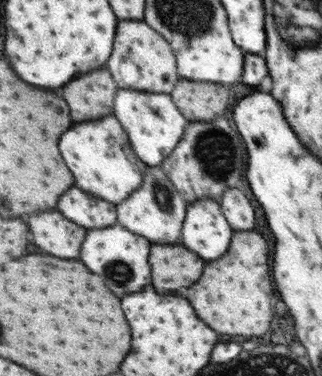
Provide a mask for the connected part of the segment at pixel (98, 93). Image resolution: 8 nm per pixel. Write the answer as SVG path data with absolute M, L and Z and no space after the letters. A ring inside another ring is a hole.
M98 69L74 79L74 83L66 83L66 87L62 87L62 99L70 103L70 115L74 115L74 121L100 119L112 113L114 91L116 87L110 73Z

